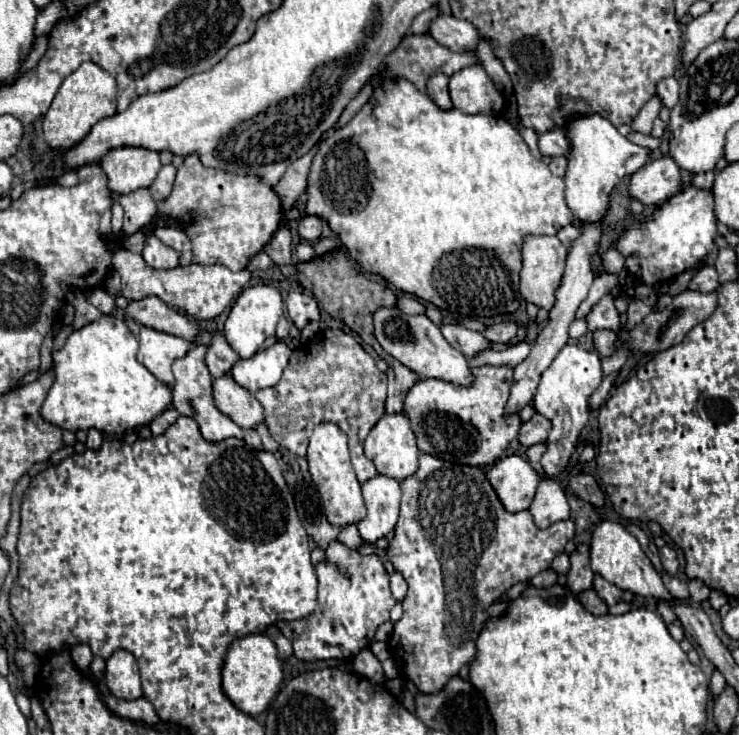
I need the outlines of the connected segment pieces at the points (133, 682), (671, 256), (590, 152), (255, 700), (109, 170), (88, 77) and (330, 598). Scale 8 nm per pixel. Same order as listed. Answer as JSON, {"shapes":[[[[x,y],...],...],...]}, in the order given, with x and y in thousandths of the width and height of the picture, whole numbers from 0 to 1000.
{"shapes":[[[[156,884],[150,890],[145,898],[142,928],[147,939],[164,952],[183,952],[185,947],[194,947],[185,898],[172,884]]],[[[932,253],[892,280],[870,305],[848,310],[835,337],[843,348],[865,346],[870,384],[884,386],[892,381],[905,381],[908,376],[916,376],[949,356],[962,343],[968,321],[970,294],[965,261]]],[[[816,158],[781,161],[775,169],[765,171],[765,180],[775,196],[775,207],[767,212],[770,229],[765,237],[765,275],[778,294],[778,305],[808,305],[821,288],[821,269],[829,253],[878,220],[881,204],[857,196],[848,185],[840,185],[838,177]]],[[[334,863],[307,879],[299,906],[299,939],[326,969],[348,974],[359,969],[369,947],[375,947],[383,920],[386,914],[380,898],[375,895],[372,876],[356,863]]],[[[156,201],[139,218],[137,229],[147,242],[147,256],[158,264],[175,264],[204,253],[218,220],[215,207],[199,201]]],[[[112,84],[96,103],[91,103],[77,122],[64,155],[58,158],[58,185],[64,196],[74,204],[88,204],[110,193],[126,169],[131,169],[137,161],[153,158],[158,150],[158,117],[153,103],[147,103],[142,95],[137,95],[126,84]]],[[[451,735],[440,748],[440,762],[426,770],[432,789],[429,827],[405,844],[378,844],[375,854],[391,865],[405,898],[475,898],[494,884],[513,849],[526,844],[526,830],[537,822],[526,803],[526,781],[510,754],[488,754],[459,735]]]]}

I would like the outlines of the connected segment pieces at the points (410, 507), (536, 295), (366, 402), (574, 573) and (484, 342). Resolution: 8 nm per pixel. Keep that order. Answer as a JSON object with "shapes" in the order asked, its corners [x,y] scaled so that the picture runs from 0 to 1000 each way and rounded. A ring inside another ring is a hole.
{"shapes":[[[[575,615],[567,618],[564,642],[548,650],[543,664],[543,699],[535,713],[535,732],[524,746],[524,756],[535,776],[551,789],[553,803],[545,816],[545,841],[532,854],[526,882],[532,895],[540,901],[543,914],[562,928],[567,941],[586,944],[594,941],[610,920],[621,917],[624,906],[643,895],[643,871],[662,844],[659,827],[694,795],[716,792],[724,781],[740,776],[748,759],[756,756],[765,740],[775,732],[778,713],[773,707],[759,707],[729,721],[713,694],[689,699],[681,691],[651,637],[610,631]]],[[[713,321],[708,332],[708,367],[705,367],[705,403],[713,411],[721,411],[727,419],[746,422],[751,414],[751,395],[759,389],[765,370],[767,337],[756,329],[754,321]]],[[[442,446],[442,449],[432,452],[424,463],[407,468],[399,476],[399,482],[394,484],[394,490],[383,506],[383,514],[372,525],[350,531],[345,536],[345,541],[359,555],[359,577],[364,582],[367,593],[375,599],[375,604],[380,604],[383,610],[388,610],[391,615],[396,615],[402,620],[413,620],[418,593],[424,590],[424,582],[432,574],[456,577],[464,588],[470,588],[475,631],[480,637],[483,653],[491,659],[494,653],[499,653],[510,645],[505,629],[499,623],[494,623],[494,618],[491,618],[491,601],[494,601],[499,585],[505,582],[505,577],[510,577],[510,571],[521,561],[521,536],[524,536],[524,512],[507,498],[507,490],[491,476],[491,471],[475,454],[470,454],[464,449]]],[[[783,740],[773,759],[773,776],[767,781],[767,797],[775,808],[797,803],[802,795],[802,776],[797,773],[797,740]]],[[[599,441],[597,452],[599,452],[602,463],[608,463],[608,468],[613,468],[613,473],[627,479],[632,487],[640,487],[640,484],[662,476],[662,471],[664,471],[664,465],[651,452],[640,452],[621,441]]]]}

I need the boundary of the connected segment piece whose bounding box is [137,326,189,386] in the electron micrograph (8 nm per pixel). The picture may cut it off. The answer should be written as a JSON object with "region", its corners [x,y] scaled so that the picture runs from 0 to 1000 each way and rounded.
{"region":[[[191,444],[185,490],[218,520],[229,525],[234,522],[237,514],[231,506],[231,495],[234,490],[250,484],[253,476],[256,476],[253,463],[245,463],[242,457],[234,457],[226,452],[215,452],[215,449]]]}

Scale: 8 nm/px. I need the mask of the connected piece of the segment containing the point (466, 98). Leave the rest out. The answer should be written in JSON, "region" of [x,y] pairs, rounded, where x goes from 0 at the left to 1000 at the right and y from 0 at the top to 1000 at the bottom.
{"region":[[[651,87],[632,90],[608,106],[608,125],[613,147],[629,155],[683,158],[683,136],[656,101]]]}

